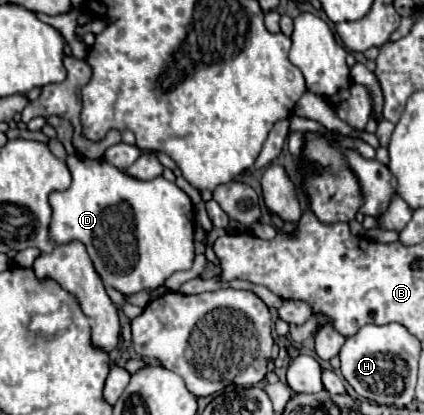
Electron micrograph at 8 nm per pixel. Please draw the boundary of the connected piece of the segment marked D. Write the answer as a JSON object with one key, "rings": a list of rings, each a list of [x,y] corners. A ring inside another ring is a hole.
{"rings":[[[74,153],[66,157],[66,165],[72,173],[72,185],[66,191],[54,191],[48,197],[52,207],[48,237],[52,243],[66,245],[72,241],[80,241],[86,247],[90,261],[94,263],[94,269],[104,281],[104,285],[118,289],[126,297],[138,291],[152,291],[158,285],[164,285],[164,281],[172,273],[186,271],[192,267],[196,225],[194,205],[192,199],[176,183],[170,183],[164,177],[140,181],[108,165],[102,159],[92,161]]]}

